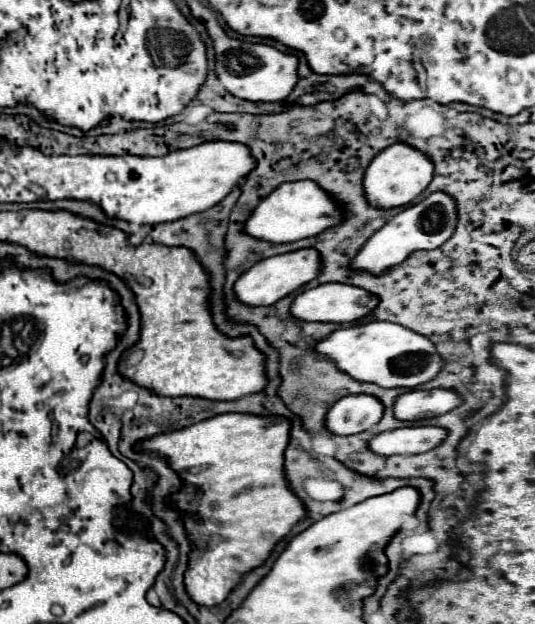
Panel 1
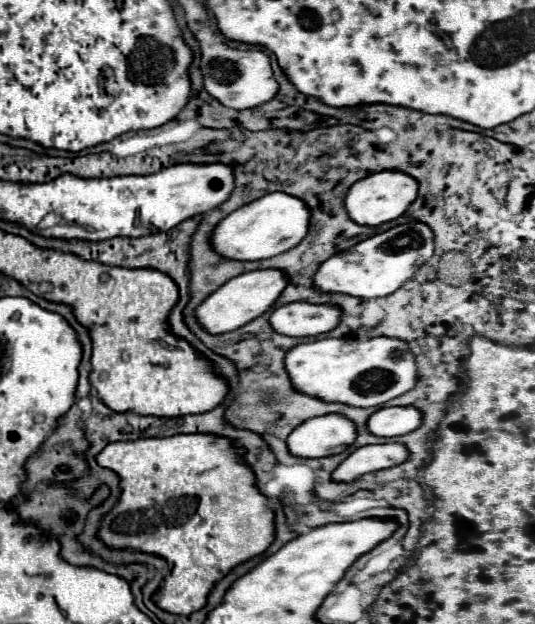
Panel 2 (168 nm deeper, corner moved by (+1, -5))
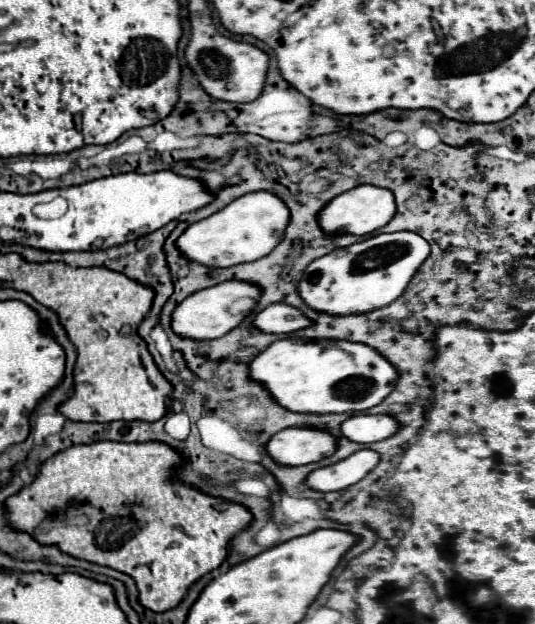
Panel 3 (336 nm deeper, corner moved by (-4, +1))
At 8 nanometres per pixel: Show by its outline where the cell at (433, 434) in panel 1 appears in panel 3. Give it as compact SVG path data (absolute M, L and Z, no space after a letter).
M363 449L353 453L351 457L311 471L305 477L305 487L319 491L319 493L331 493L331 491L341 491L347 489L355 483L359 483L379 461L379 453L371 449Z

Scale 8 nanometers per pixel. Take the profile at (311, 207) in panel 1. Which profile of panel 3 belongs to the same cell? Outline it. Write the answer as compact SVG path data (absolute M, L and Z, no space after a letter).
M255 191L231 201L227 207L213 213L211 217L189 225L175 241L175 245L181 257L185 257L187 261L195 261L207 267L231 267L257 261L271 253L283 239L287 223L287 205L269 191Z

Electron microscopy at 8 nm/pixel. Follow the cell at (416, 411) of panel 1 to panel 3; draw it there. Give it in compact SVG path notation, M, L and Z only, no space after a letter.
M353 415L341 423L341 435L353 443L375 443L391 437L399 429L391 415Z

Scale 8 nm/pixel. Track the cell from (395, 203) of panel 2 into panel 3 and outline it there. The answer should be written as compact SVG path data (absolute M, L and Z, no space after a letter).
M359 185L351 191L345 191L331 201L319 211L319 229L327 233L329 237L339 235L339 233L351 233L351 235L371 235L383 225L387 225L395 215L395 197L389 189L373 187L373 185Z

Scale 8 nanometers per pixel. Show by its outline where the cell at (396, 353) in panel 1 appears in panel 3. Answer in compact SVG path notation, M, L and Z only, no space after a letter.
M279 339L271 343L265 351L261 351L251 363L249 363L249 381L255 381L271 393L271 399L291 411L291 413L317 413L317 415L329 415L329 413L357 413L367 411L375 405L379 405L393 389L393 383L397 379L397 369L379 355L373 347L363 343L349 343L349 341L303 341L303 339Z

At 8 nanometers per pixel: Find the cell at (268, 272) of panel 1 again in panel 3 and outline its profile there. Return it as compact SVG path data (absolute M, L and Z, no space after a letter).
M235 279L219 283L211 289L201 289L199 293L193 293L191 297L187 297L185 301L181 301L175 307L175 311L171 315L171 329L179 337L195 339L195 341L209 341L209 339L223 337L251 313L259 295L261 295L259 287L255 287L251 283L235 281Z

